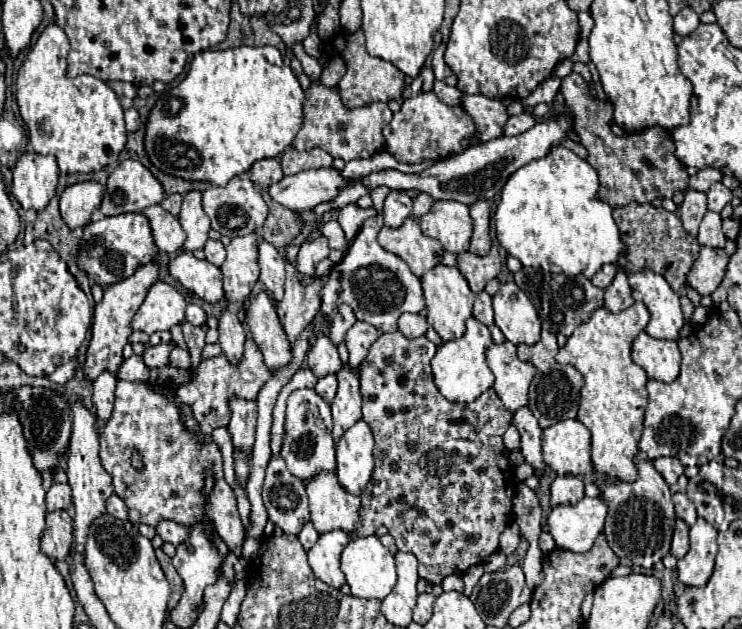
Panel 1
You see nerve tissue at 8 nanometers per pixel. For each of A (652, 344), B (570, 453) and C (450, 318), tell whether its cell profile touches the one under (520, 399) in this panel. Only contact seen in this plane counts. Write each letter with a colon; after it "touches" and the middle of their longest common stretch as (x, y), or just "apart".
A: apart
B: apart
C: apart

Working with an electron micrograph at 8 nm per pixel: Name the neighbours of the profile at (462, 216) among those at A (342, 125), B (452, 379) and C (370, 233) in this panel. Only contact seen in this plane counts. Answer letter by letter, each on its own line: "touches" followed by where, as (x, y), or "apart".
A: apart
B: apart
C: apart

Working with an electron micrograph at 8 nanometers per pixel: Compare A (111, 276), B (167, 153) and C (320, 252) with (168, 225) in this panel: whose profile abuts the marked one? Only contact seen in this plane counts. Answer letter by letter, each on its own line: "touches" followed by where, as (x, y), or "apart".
A: touches (151, 231)
B: apart
C: apart

